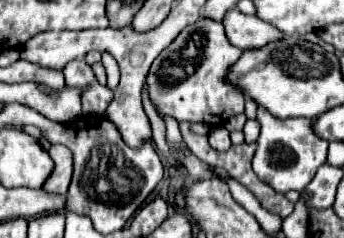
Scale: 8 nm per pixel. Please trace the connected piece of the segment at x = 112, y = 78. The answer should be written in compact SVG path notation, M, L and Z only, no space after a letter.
M103 54L103 66L107 70L107 86L111 90L117 90L117 84L119 84L119 66L115 62L115 58L111 54Z

